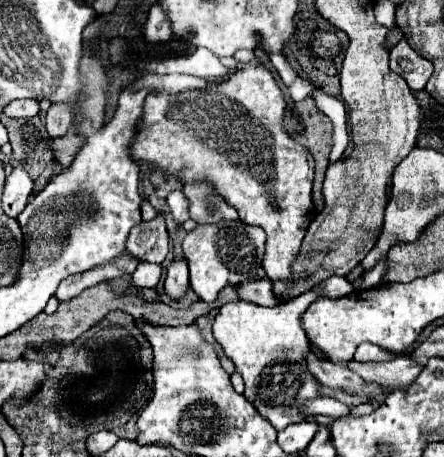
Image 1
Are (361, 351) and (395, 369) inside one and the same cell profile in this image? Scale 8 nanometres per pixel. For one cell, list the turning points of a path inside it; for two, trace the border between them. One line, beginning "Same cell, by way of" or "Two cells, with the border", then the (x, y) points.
Two cells, with the border (353, 359), (356, 360), (356, 362), (376, 363), (395, 360), (399, 355)

